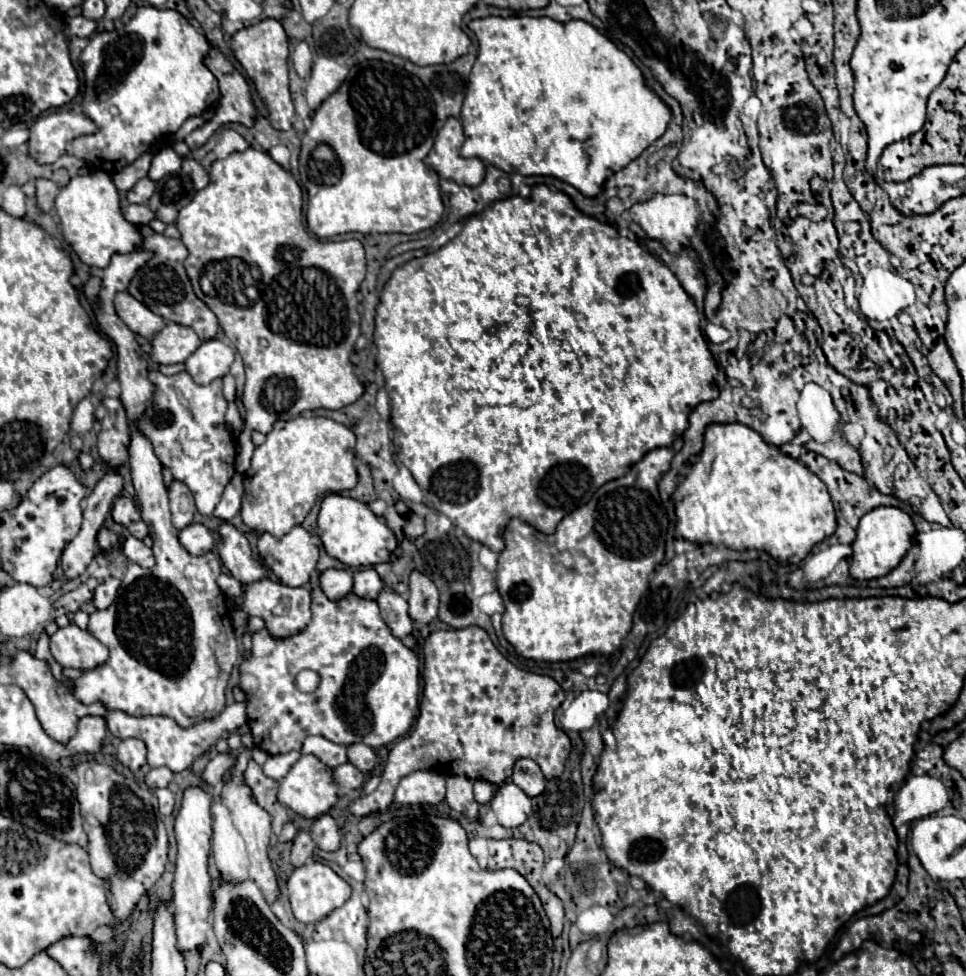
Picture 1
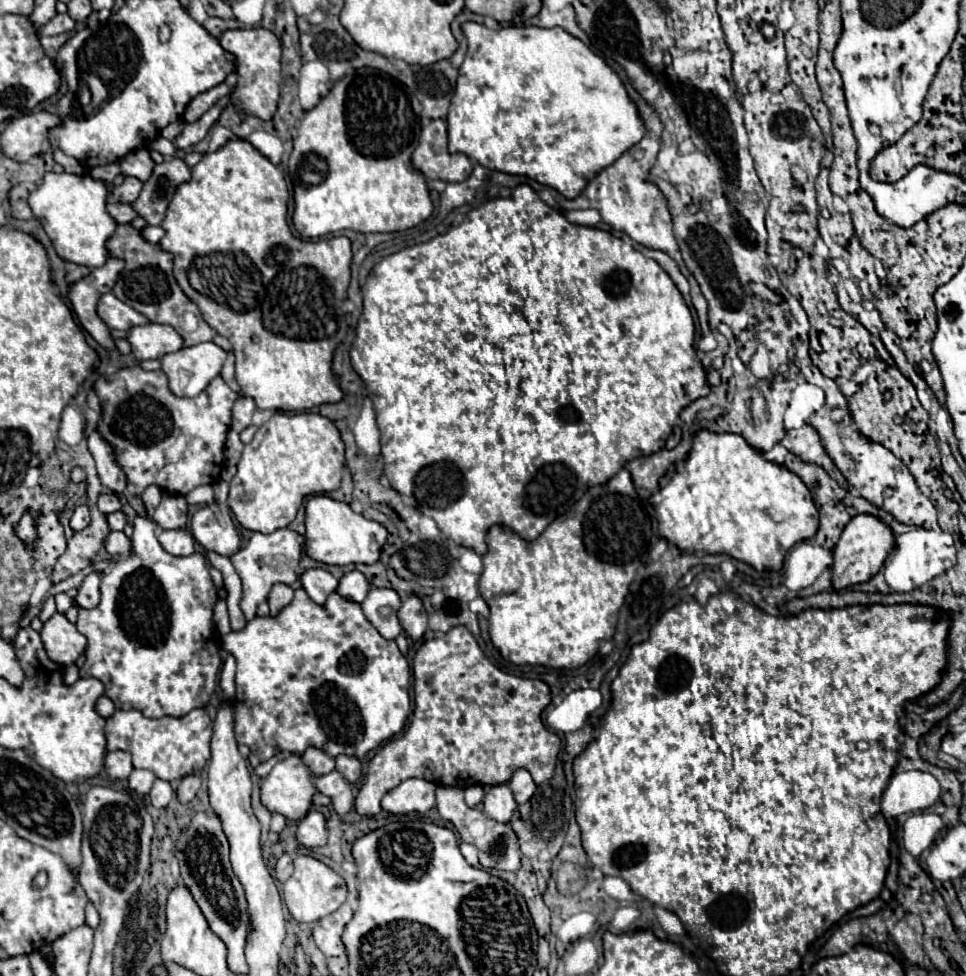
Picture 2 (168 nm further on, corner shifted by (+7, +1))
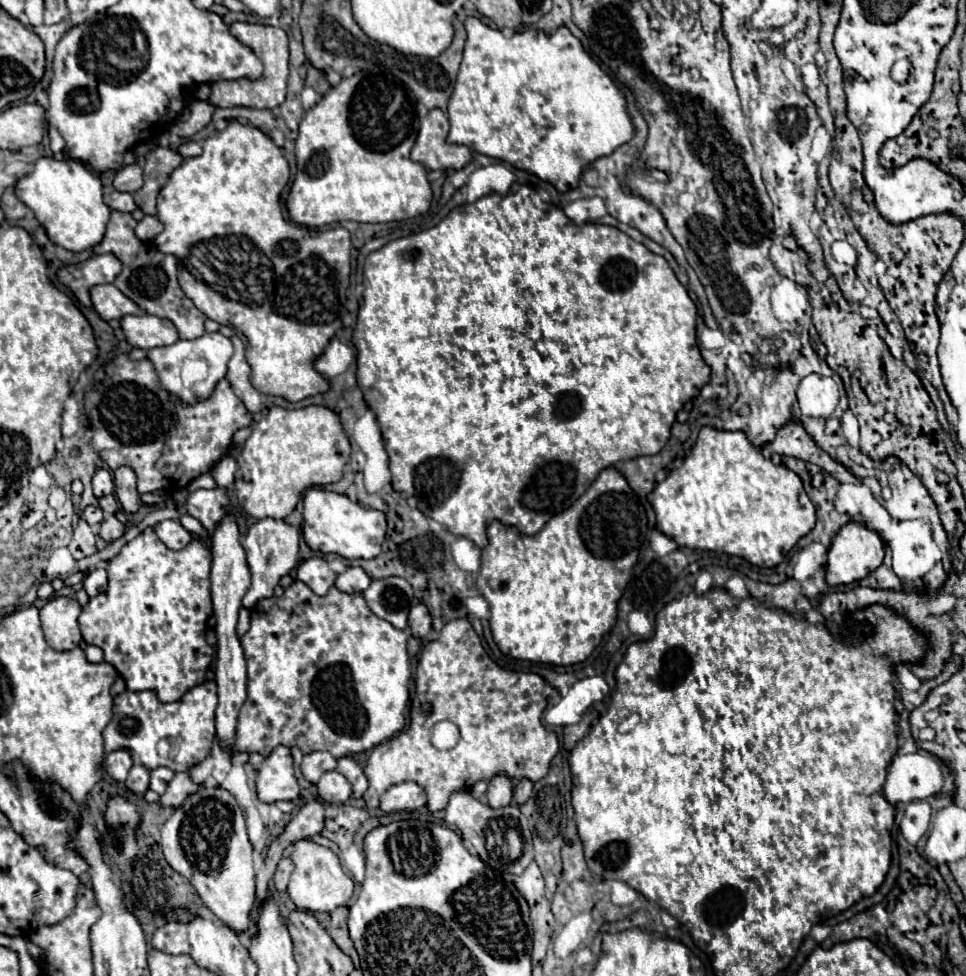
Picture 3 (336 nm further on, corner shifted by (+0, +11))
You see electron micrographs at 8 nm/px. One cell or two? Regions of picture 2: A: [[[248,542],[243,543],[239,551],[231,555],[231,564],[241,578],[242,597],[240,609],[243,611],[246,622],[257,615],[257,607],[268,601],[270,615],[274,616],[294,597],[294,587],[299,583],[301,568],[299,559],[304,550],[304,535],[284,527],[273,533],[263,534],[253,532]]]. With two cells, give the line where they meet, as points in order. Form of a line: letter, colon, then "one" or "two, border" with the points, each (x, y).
A: two, border (293, 587), (289, 584), (277, 582), (269, 590), (267, 600)

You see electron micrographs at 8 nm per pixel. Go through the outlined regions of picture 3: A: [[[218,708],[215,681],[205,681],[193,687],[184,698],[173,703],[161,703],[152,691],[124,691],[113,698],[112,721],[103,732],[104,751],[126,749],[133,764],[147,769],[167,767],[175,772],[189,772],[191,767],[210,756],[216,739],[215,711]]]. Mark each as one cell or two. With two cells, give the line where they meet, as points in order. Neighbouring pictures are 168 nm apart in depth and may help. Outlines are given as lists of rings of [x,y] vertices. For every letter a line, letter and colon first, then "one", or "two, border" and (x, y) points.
A: one

